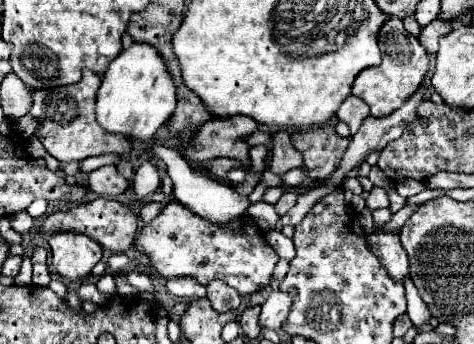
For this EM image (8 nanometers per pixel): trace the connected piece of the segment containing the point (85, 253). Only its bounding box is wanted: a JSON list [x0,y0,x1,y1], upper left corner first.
[50,232,102,282]

